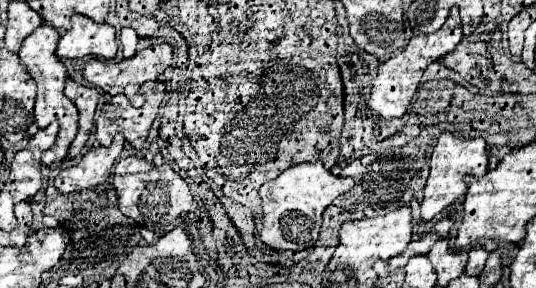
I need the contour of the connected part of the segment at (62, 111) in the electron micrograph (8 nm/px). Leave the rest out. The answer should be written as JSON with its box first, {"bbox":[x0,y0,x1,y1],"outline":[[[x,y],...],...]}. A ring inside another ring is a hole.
{"bbox":[18,23,78,165],"outline":[[[42,23],[38,29],[34,29],[34,33],[30,33],[30,37],[26,37],[26,41],[22,41],[22,47],[20,47],[20,51],[18,51],[20,63],[26,65],[28,73],[32,75],[32,79],[36,77],[34,81],[36,81],[36,85],[38,85],[38,95],[36,95],[34,117],[36,117],[38,127],[46,127],[46,125],[50,125],[54,119],[60,123],[60,133],[58,133],[58,137],[56,137],[56,143],[42,155],[42,165],[52,165],[52,163],[62,161],[62,159],[68,155],[68,147],[70,147],[70,143],[74,141],[74,137],[76,137],[76,133],[78,133],[78,109],[76,109],[76,105],[64,95],[64,83],[66,83],[68,75],[66,75],[64,63],[54,55],[58,39],[60,39],[58,29],[52,27],[52,25],[48,25],[48,23]]]}

